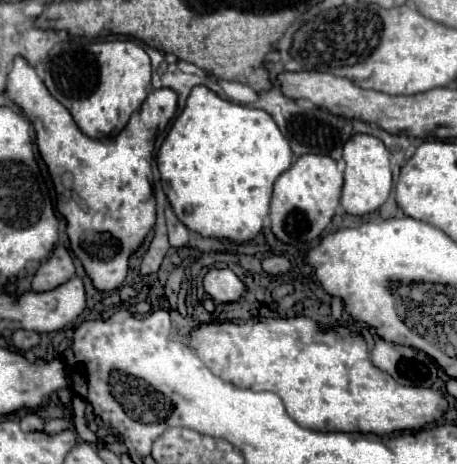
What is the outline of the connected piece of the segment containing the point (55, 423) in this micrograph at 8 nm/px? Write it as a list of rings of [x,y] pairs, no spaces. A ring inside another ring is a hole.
[[[51,419],[45,423],[45,433],[47,435],[57,435],[61,431],[65,431],[67,427],[71,427],[71,419]]]

